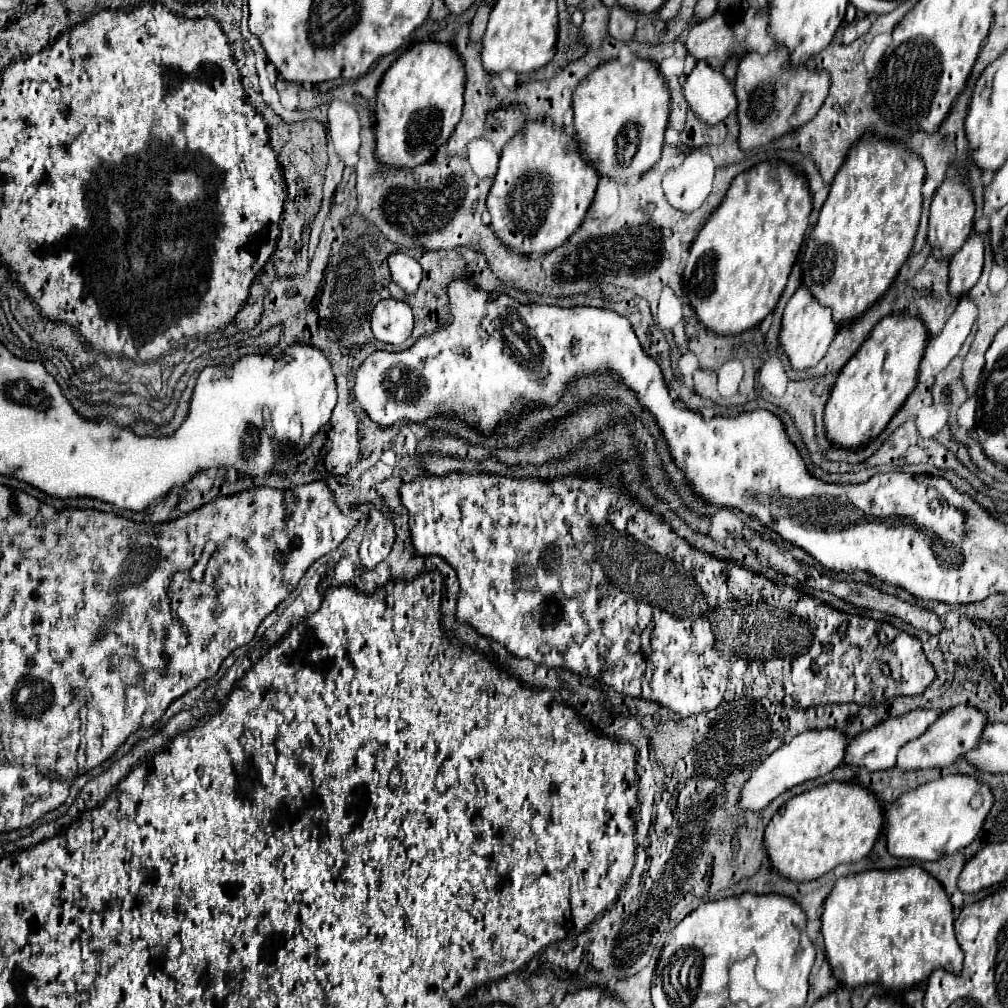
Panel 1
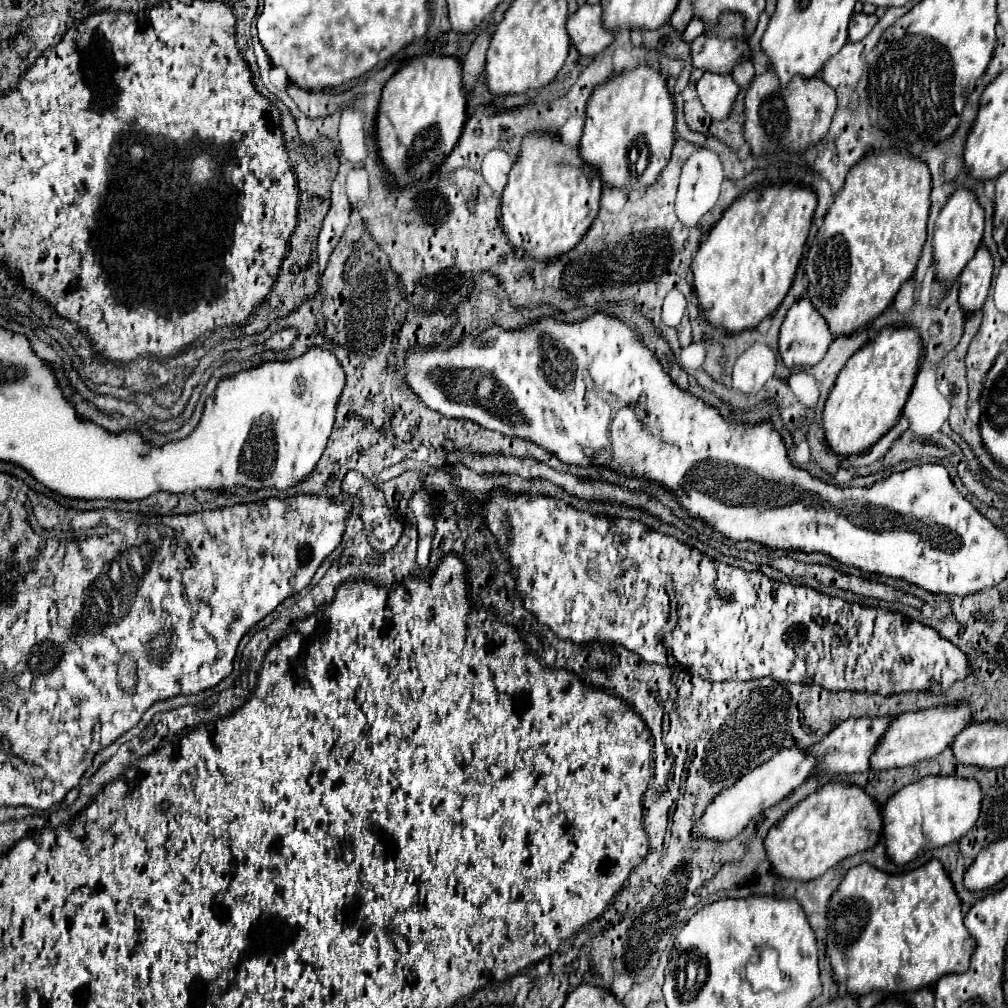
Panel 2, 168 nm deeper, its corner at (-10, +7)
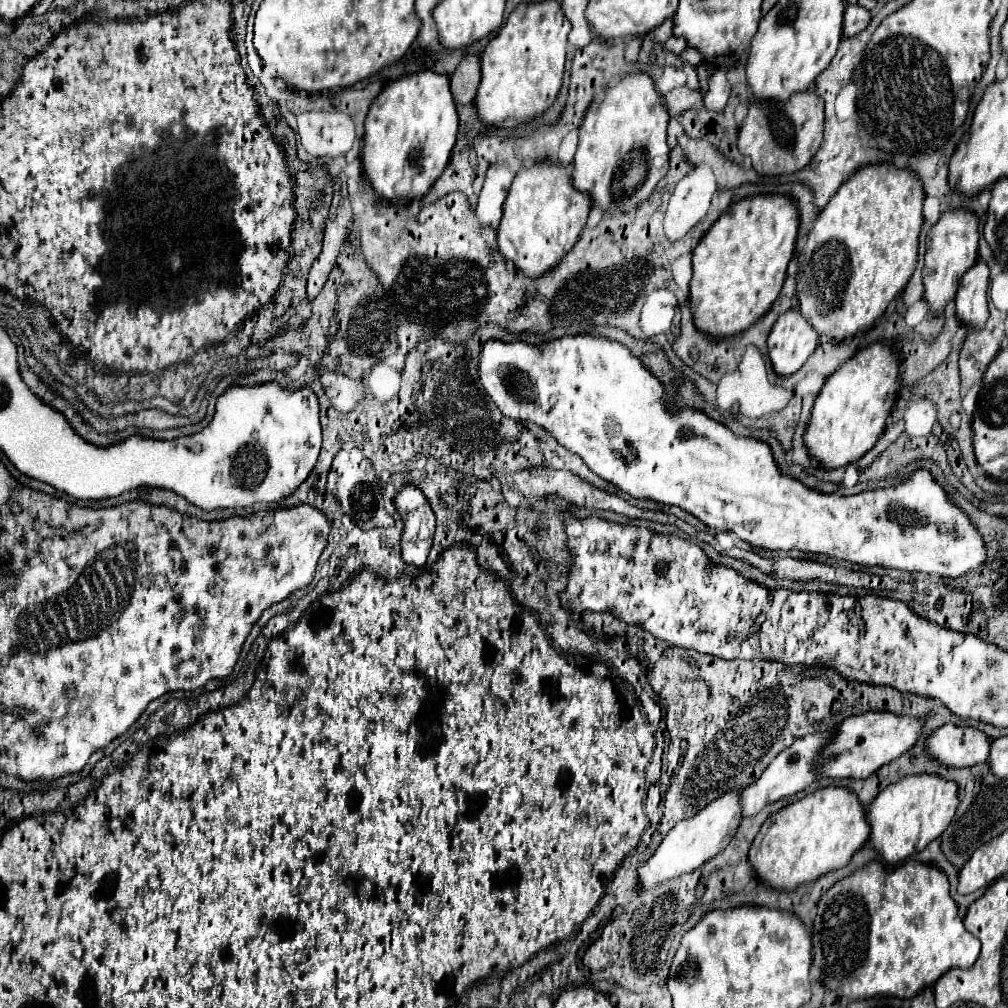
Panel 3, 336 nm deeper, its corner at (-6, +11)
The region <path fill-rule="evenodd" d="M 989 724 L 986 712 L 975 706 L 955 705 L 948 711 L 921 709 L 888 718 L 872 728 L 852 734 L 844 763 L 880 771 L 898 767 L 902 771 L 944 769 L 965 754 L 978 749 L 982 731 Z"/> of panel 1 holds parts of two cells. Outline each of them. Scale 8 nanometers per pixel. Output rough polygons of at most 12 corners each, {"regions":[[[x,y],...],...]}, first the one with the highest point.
{"regions":[[[955,705],[898,752],[902,771],[978,749],[986,712]],[[921,709],[852,734],[844,763],[897,767],[902,746],[944,714]]]}

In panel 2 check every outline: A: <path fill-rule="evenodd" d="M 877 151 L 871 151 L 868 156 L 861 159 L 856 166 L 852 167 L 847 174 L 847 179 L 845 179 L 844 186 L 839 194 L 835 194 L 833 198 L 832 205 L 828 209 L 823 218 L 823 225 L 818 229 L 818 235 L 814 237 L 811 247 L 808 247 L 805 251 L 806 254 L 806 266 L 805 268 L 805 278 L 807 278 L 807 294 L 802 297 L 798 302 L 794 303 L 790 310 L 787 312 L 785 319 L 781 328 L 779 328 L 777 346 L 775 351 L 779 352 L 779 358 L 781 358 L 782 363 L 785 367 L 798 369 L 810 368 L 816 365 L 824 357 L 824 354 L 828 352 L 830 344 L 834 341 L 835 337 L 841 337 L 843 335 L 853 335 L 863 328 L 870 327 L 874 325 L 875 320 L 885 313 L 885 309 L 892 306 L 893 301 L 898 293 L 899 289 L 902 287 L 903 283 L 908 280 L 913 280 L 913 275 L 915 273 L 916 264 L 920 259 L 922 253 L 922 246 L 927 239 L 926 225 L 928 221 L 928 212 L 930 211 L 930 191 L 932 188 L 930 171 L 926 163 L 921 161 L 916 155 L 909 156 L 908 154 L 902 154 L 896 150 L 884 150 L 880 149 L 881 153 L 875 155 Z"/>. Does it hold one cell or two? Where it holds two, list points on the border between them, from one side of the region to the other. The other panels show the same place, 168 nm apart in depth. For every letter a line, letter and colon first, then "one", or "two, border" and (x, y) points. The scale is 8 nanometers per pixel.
A: two, border (806, 295), (812, 306), (827, 323), (828, 329), (835, 336)

